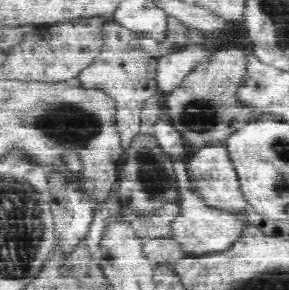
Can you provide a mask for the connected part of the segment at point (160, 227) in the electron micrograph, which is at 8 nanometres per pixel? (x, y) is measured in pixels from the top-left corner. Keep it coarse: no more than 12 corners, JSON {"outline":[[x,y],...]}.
{"outline":[[179,203],[165,204],[149,219],[120,208],[122,220],[146,239],[171,238]]}

